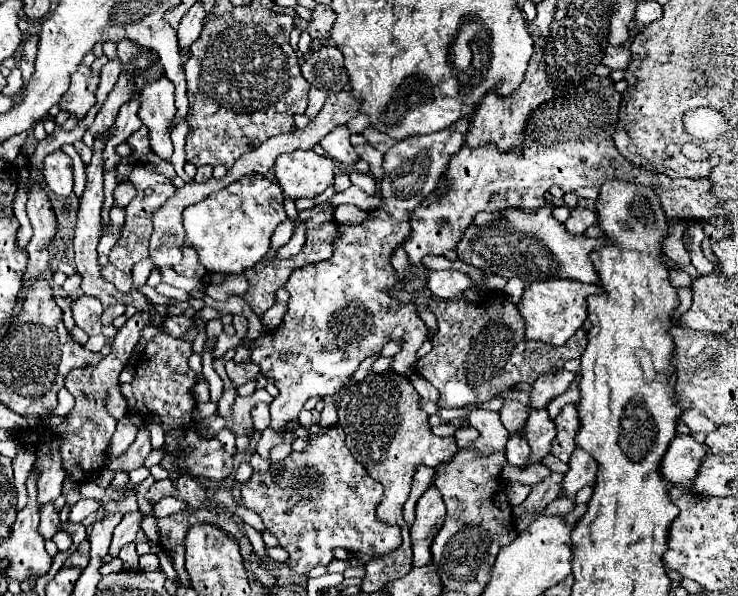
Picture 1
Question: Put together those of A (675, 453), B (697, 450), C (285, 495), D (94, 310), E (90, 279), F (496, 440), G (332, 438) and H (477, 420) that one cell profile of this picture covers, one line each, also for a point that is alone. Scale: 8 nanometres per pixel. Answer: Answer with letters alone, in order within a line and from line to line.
A B
C G
D
E
F H

